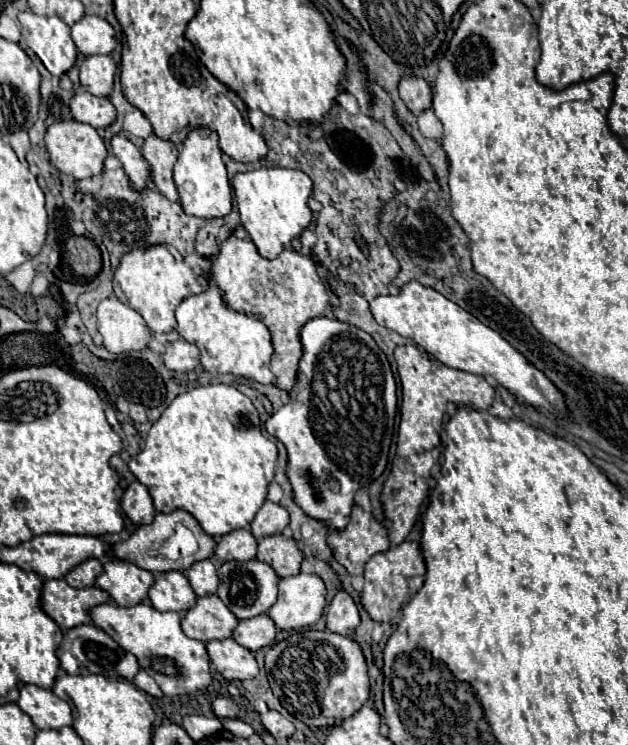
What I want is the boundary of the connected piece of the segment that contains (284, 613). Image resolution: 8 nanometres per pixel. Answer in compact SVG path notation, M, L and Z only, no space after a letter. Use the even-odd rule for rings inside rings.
M298 573L280 579L278 601L270 607L268 615L278 629L304 629L322 617L324 605L324 581L314 573Z

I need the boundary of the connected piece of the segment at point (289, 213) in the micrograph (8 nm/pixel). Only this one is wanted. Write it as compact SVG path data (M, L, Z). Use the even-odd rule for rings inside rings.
M262 167L234 175L232 185L242 225L250 233L254 245L258 247L258 253L266 259L274 259L284 249L288 249L290 241L300 237L300 233L312 221L312 211L308 207L308 197L312 195L312 181L306 173L298 169Z

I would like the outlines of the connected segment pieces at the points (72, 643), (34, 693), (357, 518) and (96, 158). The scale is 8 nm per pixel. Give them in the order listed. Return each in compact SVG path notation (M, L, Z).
M78 625L70 631L66 631L60 647L58 647L58 659L66 673L70 675L104 675L108 679L128 679L132 681L138 673L140 665L136 657L128 651L124 651L110 635L106 635L96 625Z
M24 685L20 689L18 705L26 715L30 715L36 729L60 729L72 725L70 705L48 689Z
M354 505L348 525L342 531L332 529L328 533L328 547L350 575L362 575L366 561L386 551L390 541L386 529L370 513Z
M68 119L68 121L60 121L60 123L52 123L46 131L46 149L48 149L48 155L50 155L50 163L74 177L74 179L86 179L86 177L94 177L94 175L100 175L102 173L102 167L104 167L104 159L108 155L106 151L106 145L102 141L102 137L98 135L98 131L92 127L92 125L86 125L86 123L78 123L74 119Z

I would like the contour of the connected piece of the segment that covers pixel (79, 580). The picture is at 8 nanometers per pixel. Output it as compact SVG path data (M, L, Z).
M88 559L76 565L64 579L68 585L76 589L84 589L84 587L92 587L98 575L102 575L102 563L98 559Z

